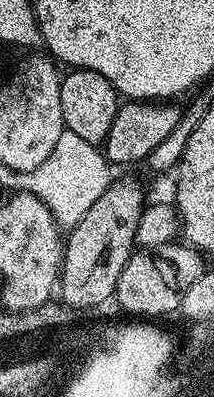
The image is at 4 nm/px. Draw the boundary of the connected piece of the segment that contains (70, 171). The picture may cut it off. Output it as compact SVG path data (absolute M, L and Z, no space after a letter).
M64 129L50 156L34 171L22 173L20 189L29 191L46 204L57 225L70 230L87 214L87 210L99 200L109 187L111 163L98 147L87 144L75 132Z

